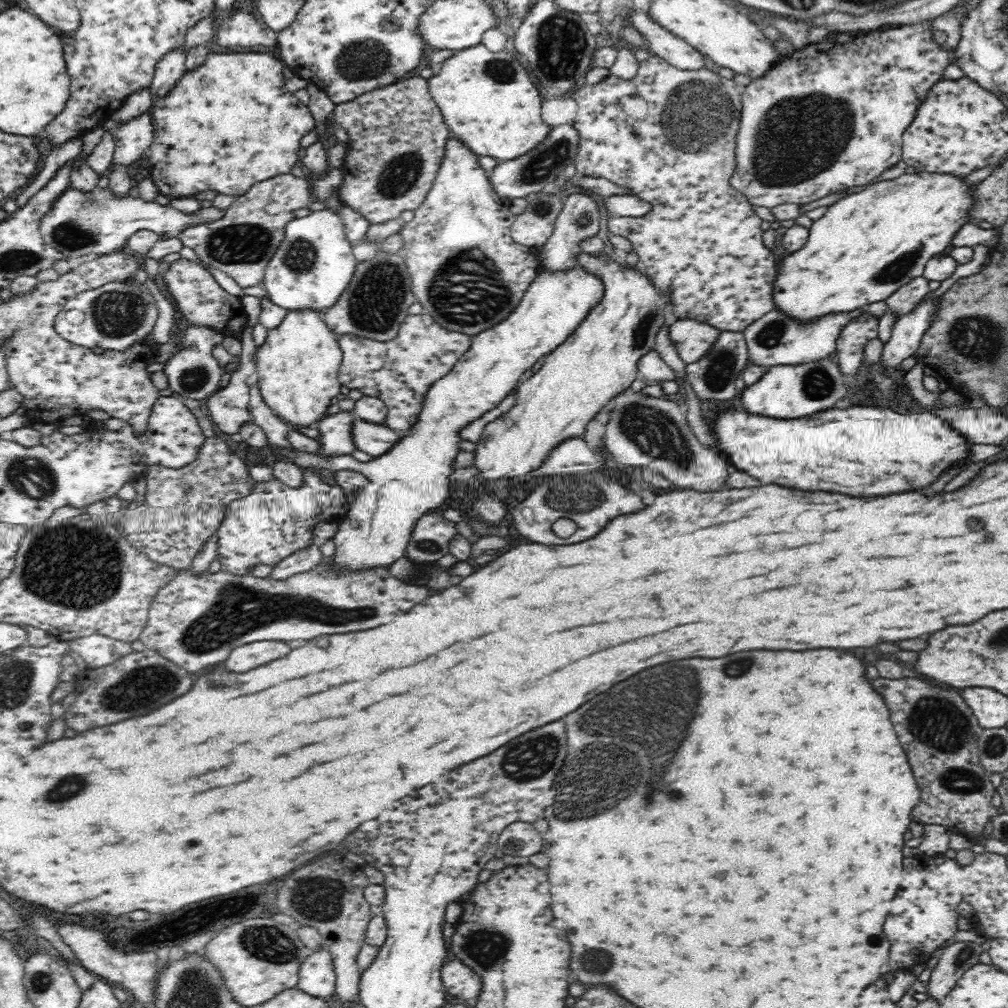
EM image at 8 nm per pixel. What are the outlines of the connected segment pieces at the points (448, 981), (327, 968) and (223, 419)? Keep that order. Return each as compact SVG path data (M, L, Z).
M447 961L440 974L445 991L464 1000L478 998L481 994L482 982L476 972L472 972L462 961Z
M325 946L316 948L304 960L299 970L297 988L316 998L328 998L335 993L336 973L332 957Z
M248 327L242 331L242 351L240 364L231 374L229 383L219 388L208 398L208 410L216 430L226 434L236 434L240 427L248 421L253 421L248 405L250 400L247 378L254 375L254 356L257 344L253 336L254 328Z

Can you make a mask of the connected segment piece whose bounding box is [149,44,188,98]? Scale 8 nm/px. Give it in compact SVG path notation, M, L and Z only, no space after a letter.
M182 46L174 48L168 52L160 63L156 65L156 70L149 86L154 97L164 98L174 84L178 84L181 76L184 76L186 69L188 51Z

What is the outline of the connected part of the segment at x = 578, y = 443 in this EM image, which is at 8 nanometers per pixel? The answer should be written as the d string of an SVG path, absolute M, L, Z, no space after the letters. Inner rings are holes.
M571 437L553 448L544 464L532 471L532 474L538 478L570 472L590 472L600 470L604 464L604 459L582 437Z

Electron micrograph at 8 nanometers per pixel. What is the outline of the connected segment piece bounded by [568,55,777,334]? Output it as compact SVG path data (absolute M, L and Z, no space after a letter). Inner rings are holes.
M651 55L638 64L638 72L636 76L630 80L622 80L617 76L610 74L606 80L602 80L598 84L584 84L572 90L570 95L578 103L578 112L573 122L573 128L578 131L579 145L573 163L578 173L592 178L605 178L606 180L616 183L616 185L624 186L632 194L638 195L640 199L644 199L652 205L652 210L648 214L639 217L616 217L610 218L607 222L609 232L624 236L630 241L633 250L638 255L639 264L637 265L640 273L648 277L654 287L664 293L671 304L671 317L680 320L698 320L700 323L708 324L720 331L744 333L748 326L756 323L764 314L775 309L773 300L774 283L777 278L775 270L776 258L771 249L766 248L762 241L764 231L760 229L762 218L756 215L752 209L748 199L740 194L731 184L730 179L736 170L736 134L738 132L741 112L741 89L736 86L732 79L726 79L716 71L713 67L701 68L700 70L680 70L672 66L668 61L658 56Z

